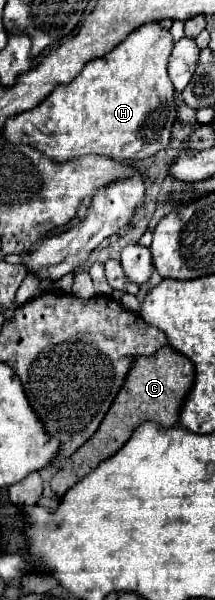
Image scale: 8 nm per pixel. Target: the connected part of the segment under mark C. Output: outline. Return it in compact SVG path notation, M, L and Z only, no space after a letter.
M169 344L163 346L155 356L135 358L129 374L125 376L121 390L117 392L117 398L113 400L113 406L109 408L109 414L103 418L97 434L93 434L93 438L89 438L89 442L85 442L85 446L81 446L81 450L77 450L77 454L73 454L69 460L65 460L59 468L59 472L53 476L53 480L51 480L53 492L61 498L73 484L77 484L81 478L85 478L91 470L95 470L101 460L115 454L125 444L125 440L129 438L129 434L141 420L151 420L161 426L175 426L183 398L189 392L189 386L193 384L193 376L195 376L195 372L193 372L193 364L189 362L189 358L175 352Z

